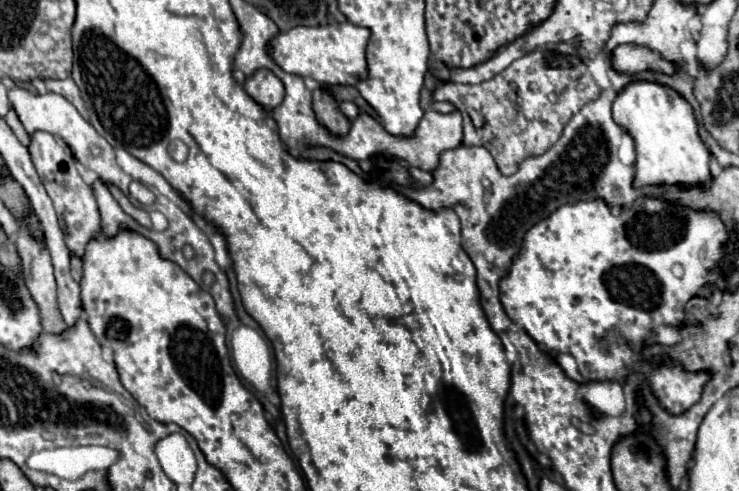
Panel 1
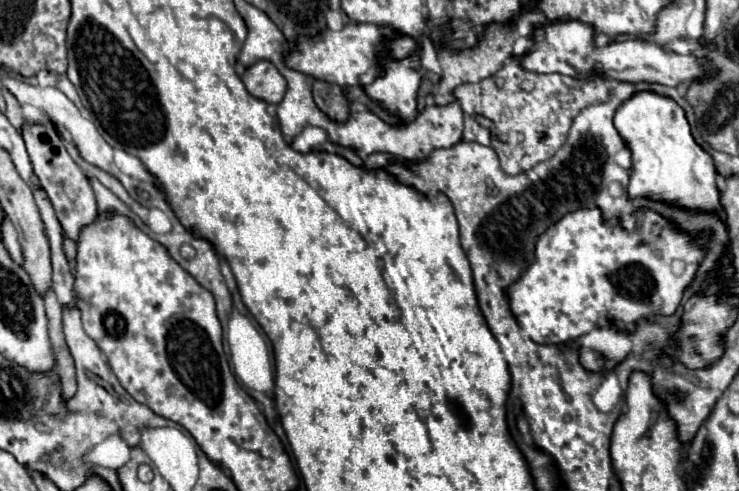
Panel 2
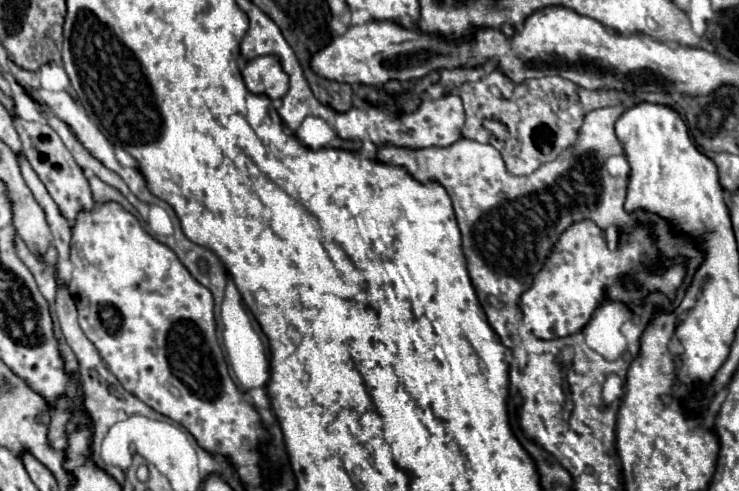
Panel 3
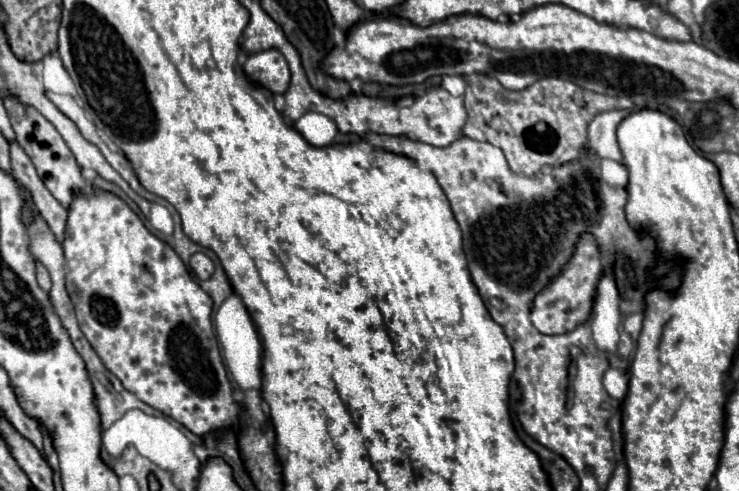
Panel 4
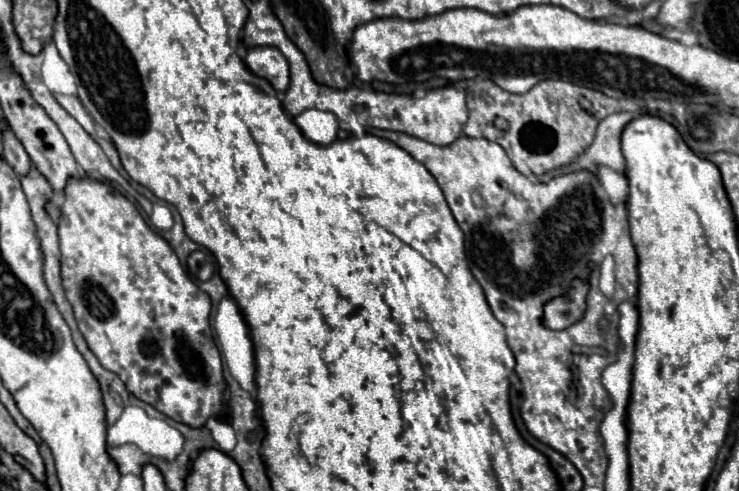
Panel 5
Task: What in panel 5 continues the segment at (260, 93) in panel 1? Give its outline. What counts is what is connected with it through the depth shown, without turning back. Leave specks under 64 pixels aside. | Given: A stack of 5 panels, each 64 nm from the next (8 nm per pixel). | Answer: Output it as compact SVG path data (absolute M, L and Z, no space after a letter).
M250 48L246 56L246 66L256 76L266 78L274 86L274 90L284 92L288 88L288 62L278 48Z

